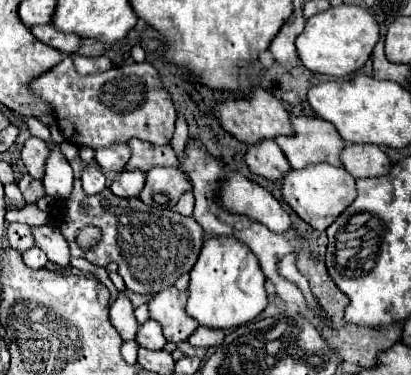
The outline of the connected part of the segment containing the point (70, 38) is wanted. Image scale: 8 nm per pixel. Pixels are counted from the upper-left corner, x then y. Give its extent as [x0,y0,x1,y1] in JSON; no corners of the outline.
[30,24,82,56]

